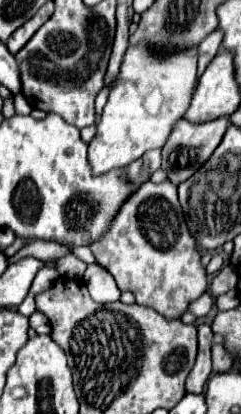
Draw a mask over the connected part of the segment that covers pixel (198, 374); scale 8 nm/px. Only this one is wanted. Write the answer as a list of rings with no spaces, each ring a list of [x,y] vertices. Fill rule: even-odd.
[[[199,324],[197,330],[199,330],[199,354],[185,384],[187,392],[195,392],[195,394],[203,392],[203,386],[211,374],[211,338],[213,338],[209,324]]]

